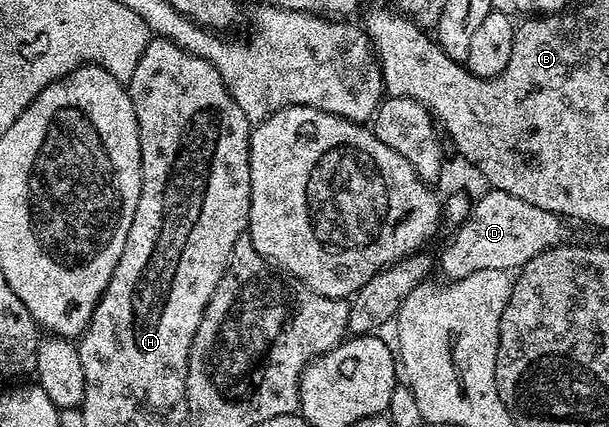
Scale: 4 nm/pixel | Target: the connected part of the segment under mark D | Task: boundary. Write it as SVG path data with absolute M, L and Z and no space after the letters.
M490 188L489 193L482 195L478 201L472 202L467 219L462 225L456 226L453 242L446 247L439 257L439 269L441 265L442 278L456 279L466 277L480 269L503 269L506 271L520 270L535 255L539 255L545 249L551 249L554 245L562 244L566 240L566 222L551 211L543 211L543 207L535 207L515 195L507 195L507 191L499 191Z

